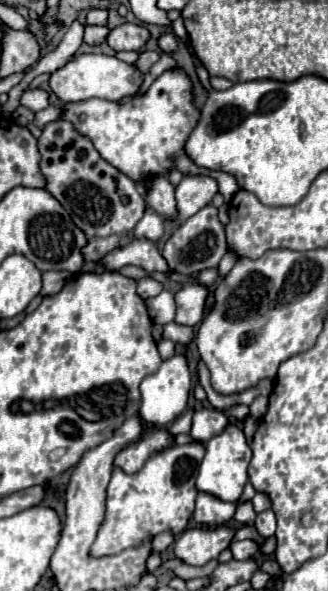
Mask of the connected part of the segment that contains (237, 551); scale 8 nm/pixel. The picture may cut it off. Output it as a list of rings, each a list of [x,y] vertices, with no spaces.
[[[250,539],[246,541],[234,541],[232,543],[232,555],[234,559],[248,559],[248,557],[254,557],[258,551],[258,545]]]

